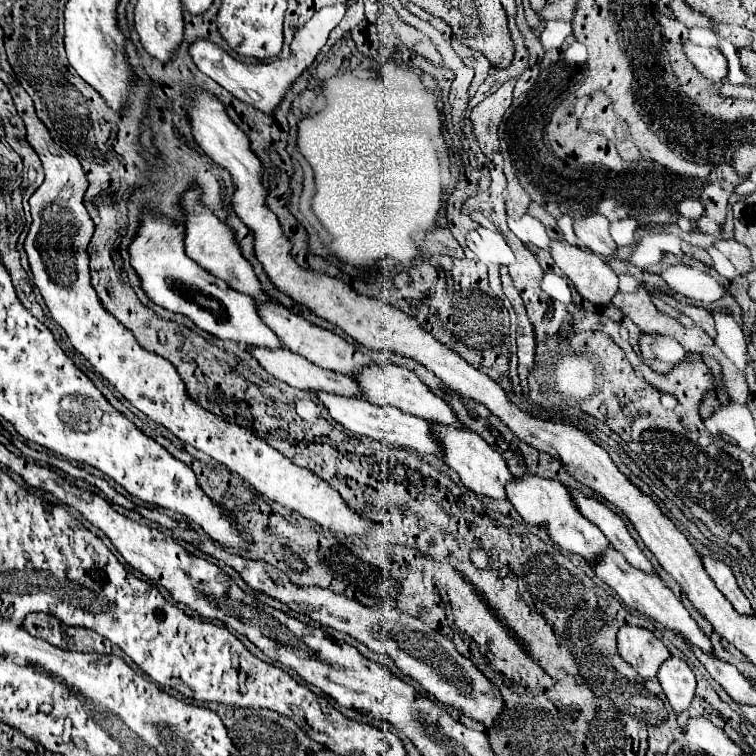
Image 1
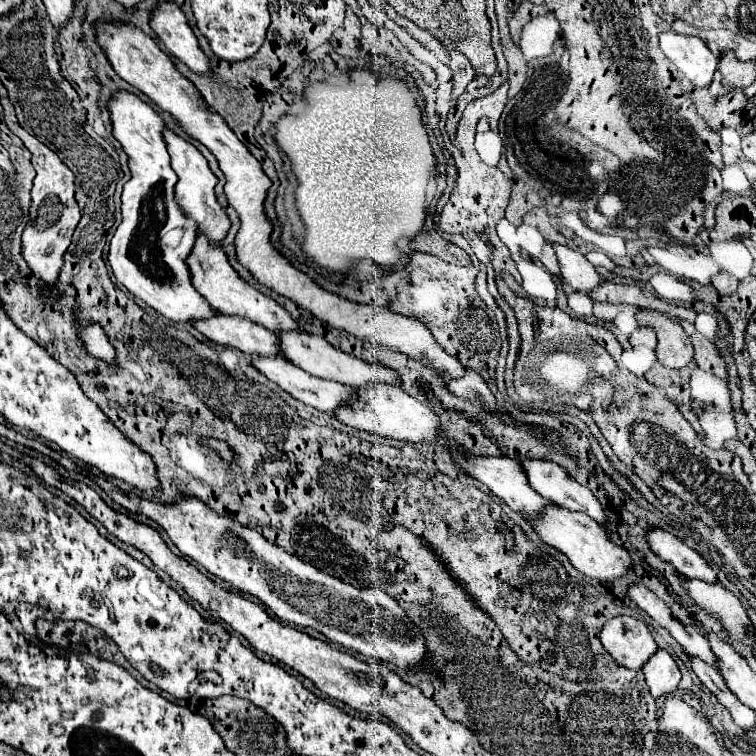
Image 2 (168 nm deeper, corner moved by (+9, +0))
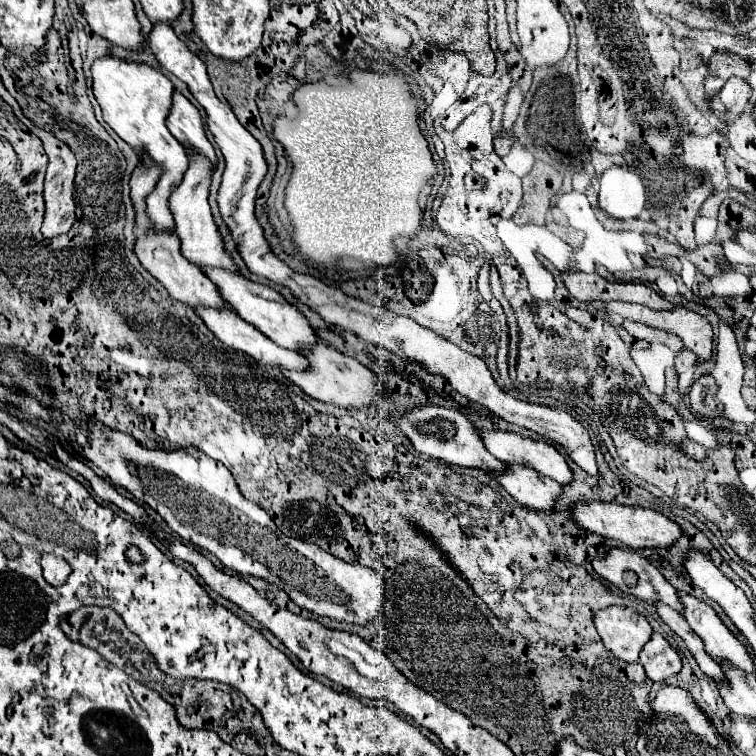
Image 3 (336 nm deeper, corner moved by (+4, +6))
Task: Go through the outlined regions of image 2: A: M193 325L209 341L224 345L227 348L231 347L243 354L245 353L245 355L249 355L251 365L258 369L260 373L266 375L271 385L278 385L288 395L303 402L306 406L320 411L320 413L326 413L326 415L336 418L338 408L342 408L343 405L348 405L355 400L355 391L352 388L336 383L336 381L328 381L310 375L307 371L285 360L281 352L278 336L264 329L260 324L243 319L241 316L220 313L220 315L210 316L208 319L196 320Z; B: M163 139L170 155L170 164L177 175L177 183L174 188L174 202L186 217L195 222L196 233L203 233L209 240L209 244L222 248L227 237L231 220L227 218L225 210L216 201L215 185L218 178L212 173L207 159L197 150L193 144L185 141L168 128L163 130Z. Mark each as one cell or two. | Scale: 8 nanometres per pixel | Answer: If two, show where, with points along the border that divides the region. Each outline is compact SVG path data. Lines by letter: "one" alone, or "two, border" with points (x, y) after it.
A: two, border (250, 356), (276, 355), (282, 358)
B: one

